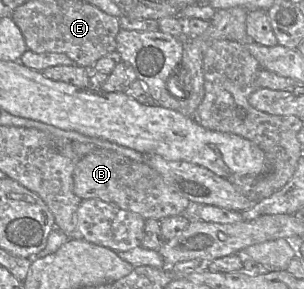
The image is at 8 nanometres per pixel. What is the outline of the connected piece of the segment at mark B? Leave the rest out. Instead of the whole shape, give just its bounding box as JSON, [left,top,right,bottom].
[73,149,190,220]

